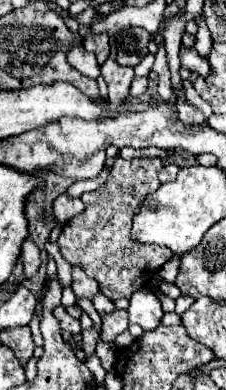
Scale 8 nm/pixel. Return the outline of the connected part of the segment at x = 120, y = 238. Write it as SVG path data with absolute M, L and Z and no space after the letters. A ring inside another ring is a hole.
M114 160L108 180L94 192L84 192L84 212L64 224L58 238L62 258L82 268L90 278L100 282L100 290L112 302L130 298L136 290L156 278L158 270L174 256L170 248L156 244L132 244L132 218L144 202L144 196L158 190L158 172L162 160Z

